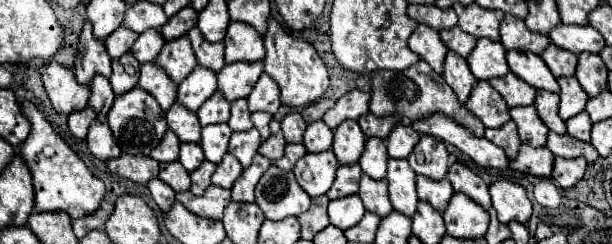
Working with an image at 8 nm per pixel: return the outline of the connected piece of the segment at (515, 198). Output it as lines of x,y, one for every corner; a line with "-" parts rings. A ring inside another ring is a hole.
497,181
489,185
489,193
491,193
493,209
497,211
501,223
507,225
509,221
519,221
519,223
529,221
531,201
521,185
511,181

